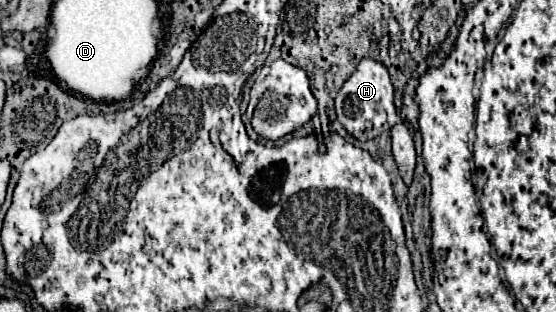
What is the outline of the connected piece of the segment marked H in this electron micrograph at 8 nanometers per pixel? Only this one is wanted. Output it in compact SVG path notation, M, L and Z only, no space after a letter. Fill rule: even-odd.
M364 58L358 64L356 72L344 82L342 90L336 96L336 116L348 134L352 134L356 140L364 142L364 140L370 140L370 138L376 138L382 134L382 128L374 128L374 124L372 124L372 120L378 112L388 114L386 126L398 122L398 114L394 108L394 88L390 84L388 70L380 62L376 62L372 58Z

